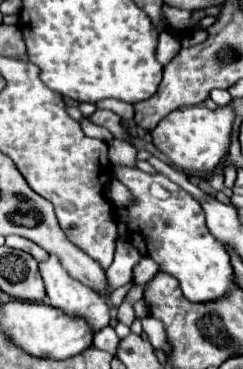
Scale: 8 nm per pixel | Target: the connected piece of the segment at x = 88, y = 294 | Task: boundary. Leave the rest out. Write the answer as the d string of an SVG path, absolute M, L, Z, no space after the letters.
M50 254L48 260L38 264L46 284L50 304L70 316L84 318L94 332L102 330L110 322L110 306L88 286L74 280L60 264L58 256Z

